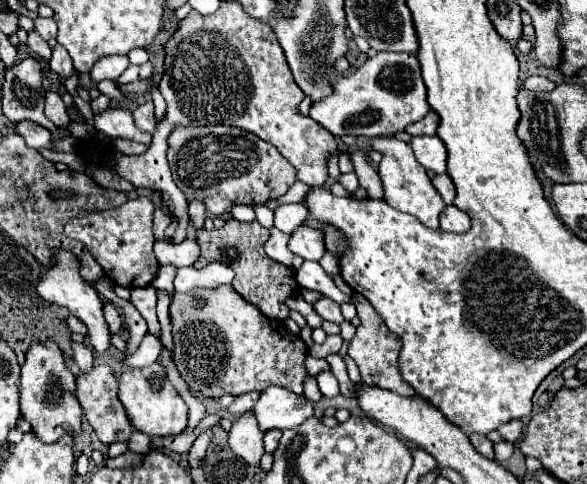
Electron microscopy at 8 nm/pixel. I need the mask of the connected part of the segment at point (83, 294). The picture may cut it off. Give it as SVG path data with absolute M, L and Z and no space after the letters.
M58 250L58 252L56 252L56 260L58 260L56 266L46 268L46 274L44 274L42 282L38 284L36 292L38 292L48 304L66 306L72 316L76 316L80 322L84 322L86 328L88 328L86 338L88 338L90 346L92 346L98 354L104 354L104 352L112 346L112 342L110 342L108 322L104 320L104 304L102 304L100 296L96 294L96 290L94 290L86 280L80 278L80 274L78 274L80 264L78 264L78 260L76 260L76 256L74 256L72 252L60 252L60 250Z

